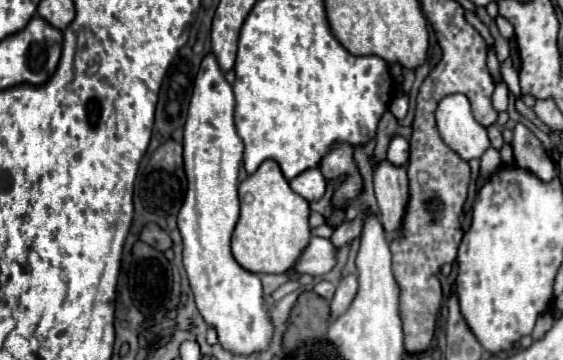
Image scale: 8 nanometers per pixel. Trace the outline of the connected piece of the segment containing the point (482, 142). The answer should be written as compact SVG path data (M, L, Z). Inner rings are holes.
M461 93L445 97L437 111L437 127L441 133L441 139L463 159L479 159L489 147L487 131L481 123L473 119L469 99Z

